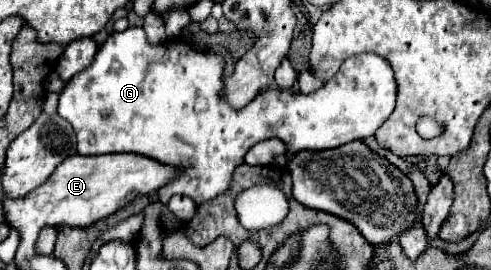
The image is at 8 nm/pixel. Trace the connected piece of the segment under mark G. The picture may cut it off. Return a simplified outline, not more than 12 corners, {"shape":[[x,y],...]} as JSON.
{"shape":[[113,32],[59,94],[83,156],[135,152],[199,204],[261,140],[373,136],[393,70],[221,100],[223,58]]}

